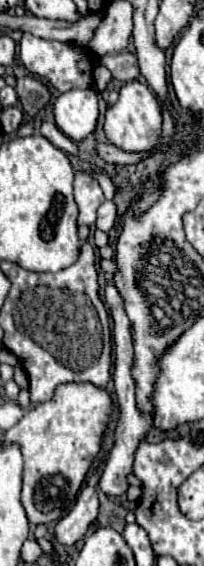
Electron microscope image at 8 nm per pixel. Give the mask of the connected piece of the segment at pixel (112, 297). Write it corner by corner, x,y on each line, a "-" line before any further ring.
107,278
107,286
105,286
105,300
111,306
111,316
113,316
113,340
115,340
115,370
113,370
113,382
115,382
115,392
117,392
117,404
119,404
119,422
117,422
117,430
115,430
115,446
111,450
111,456
105,464
103,476
99,480
99,488
107,494
107,496
117,496
123,498
129,490
129,476
133,474
133,460
135,460
135,448
139,448
139,444
147,438
149,430
151,430
151,418
143,416
143,412
139,412
137,402
135,402
135,380
131,376
131,364
133,364
133,344
131,344
131,328
129,328
129,320
127,314
123,312
123,298
119,296
119,288
115,288
113,278

